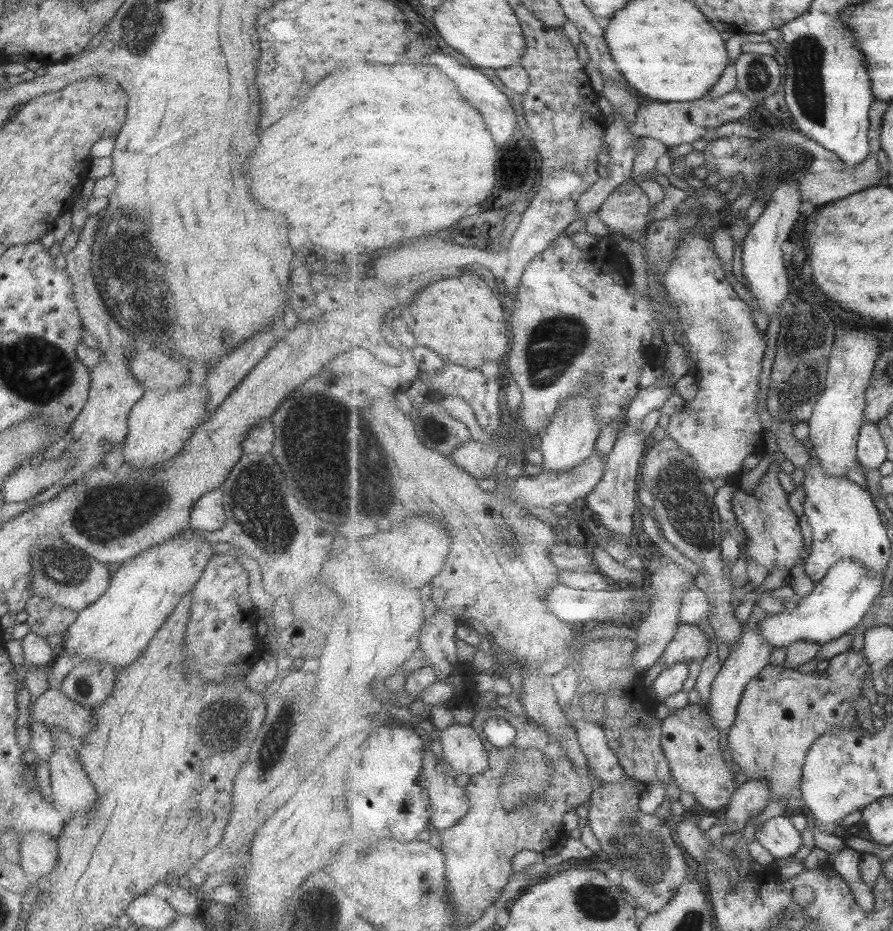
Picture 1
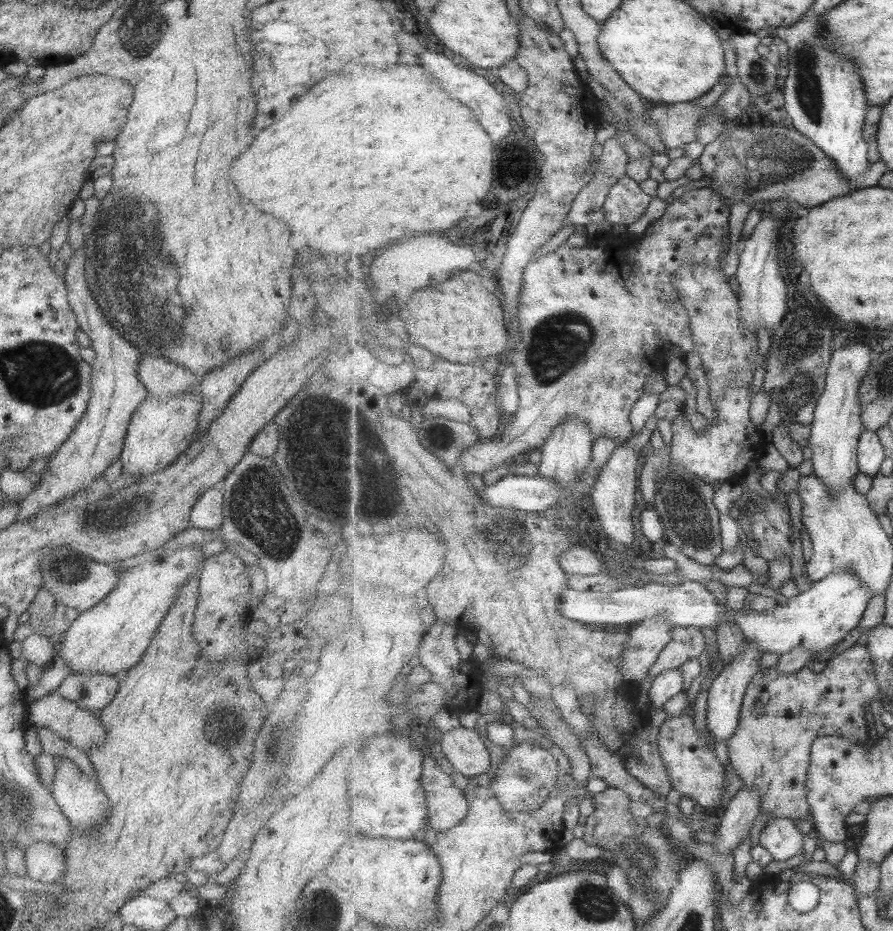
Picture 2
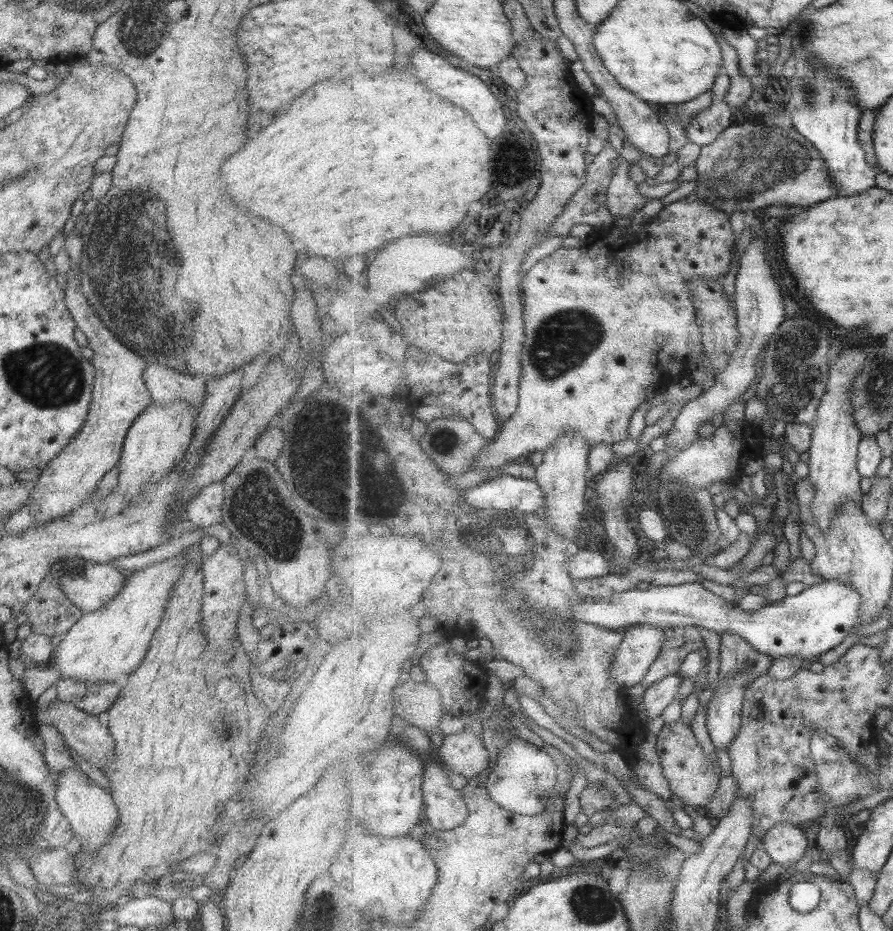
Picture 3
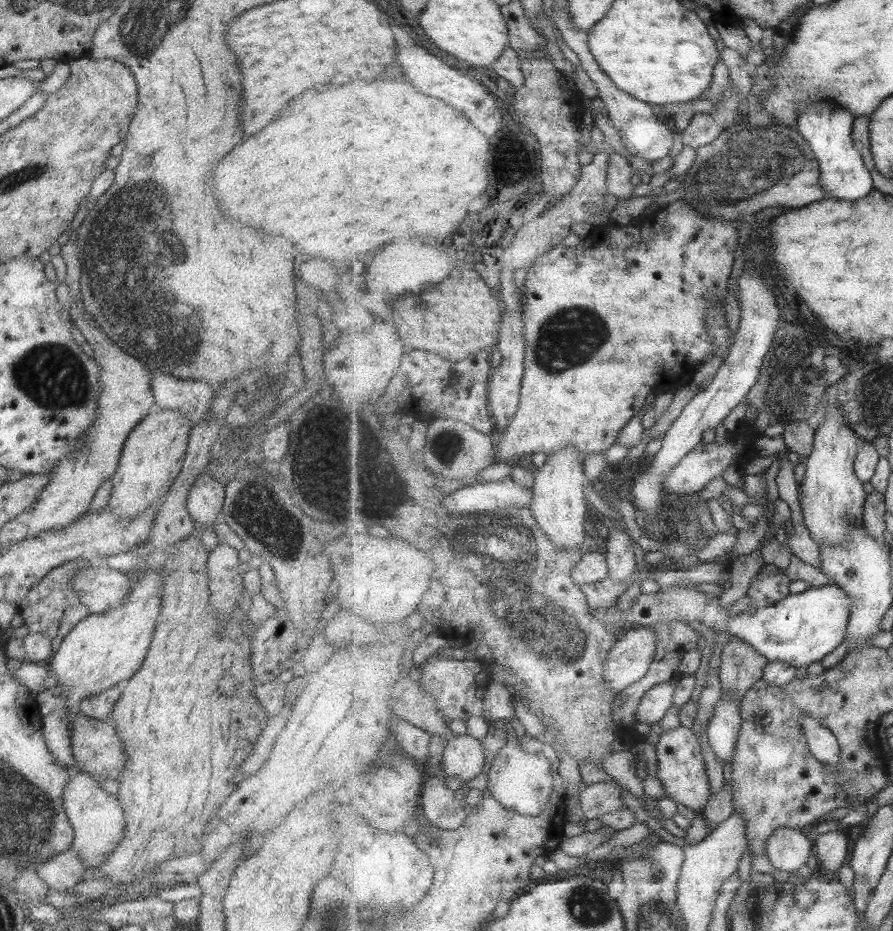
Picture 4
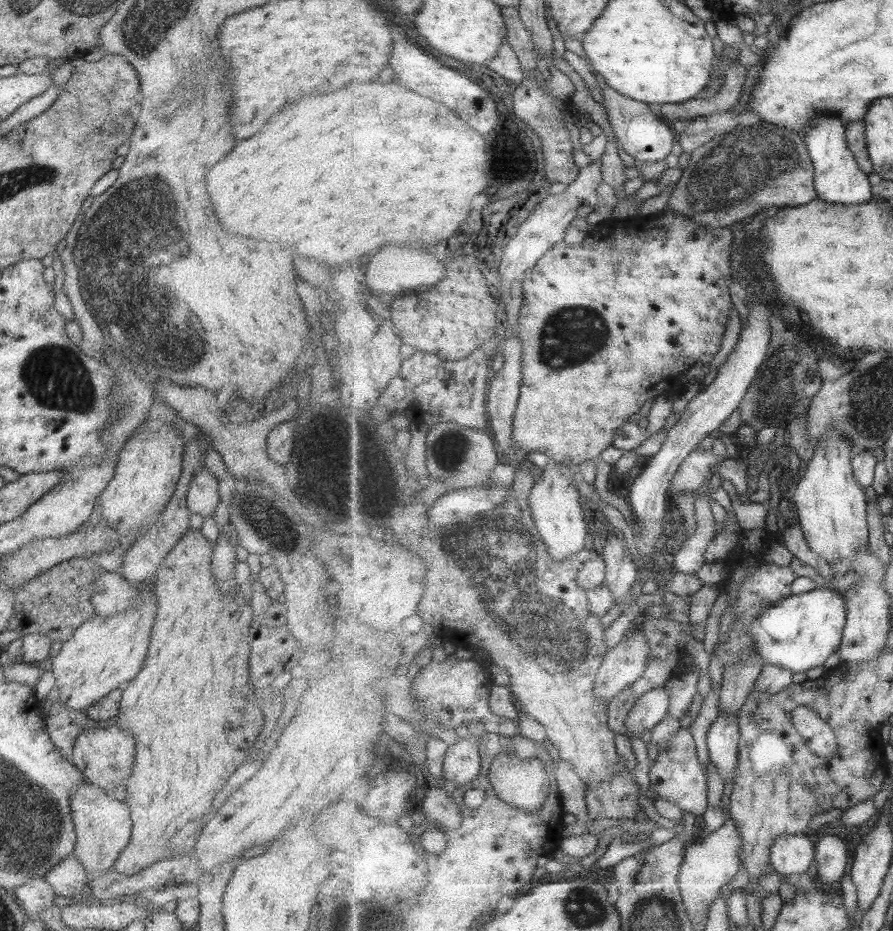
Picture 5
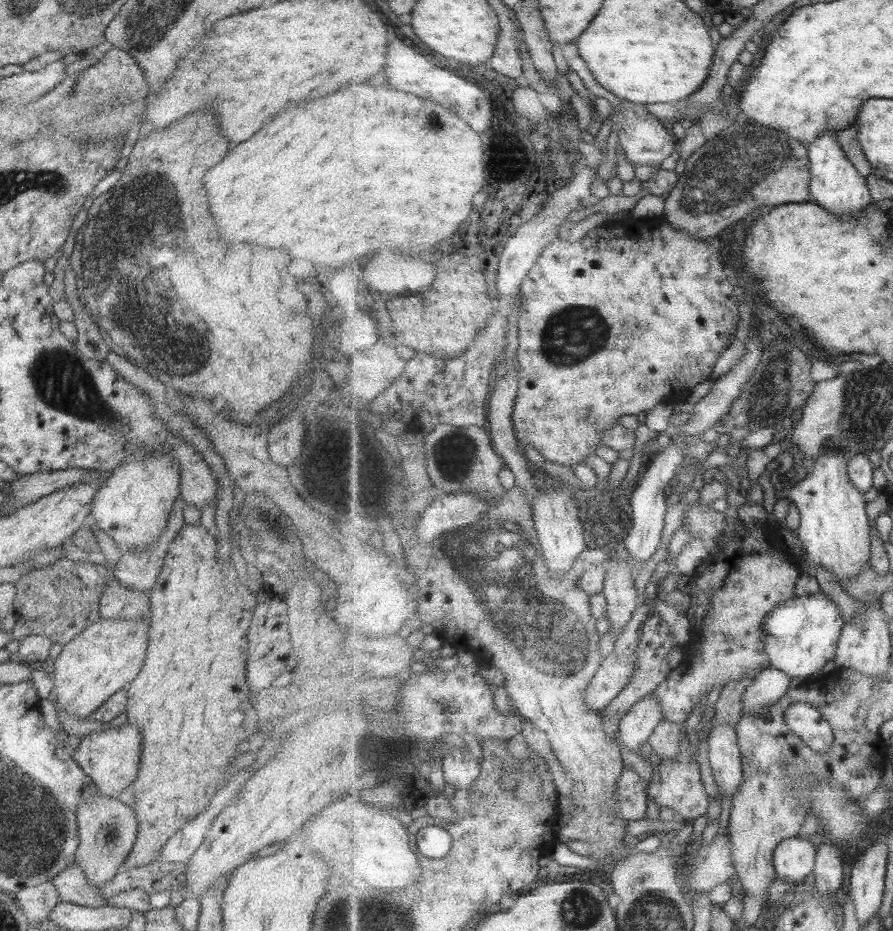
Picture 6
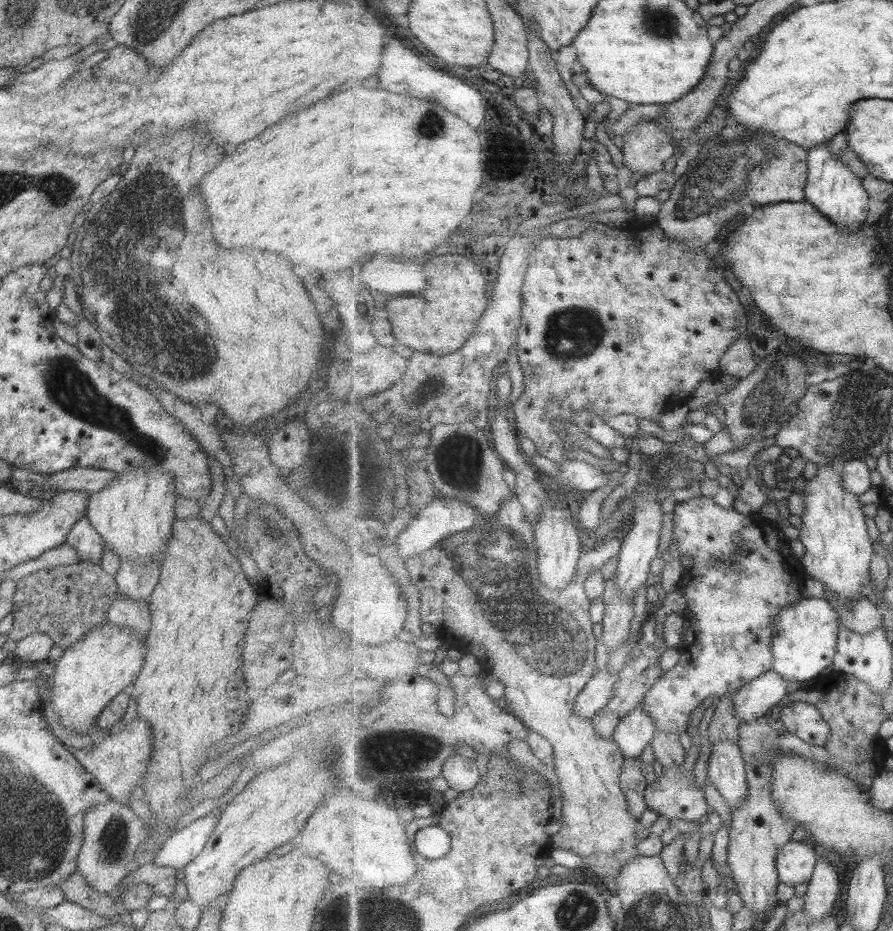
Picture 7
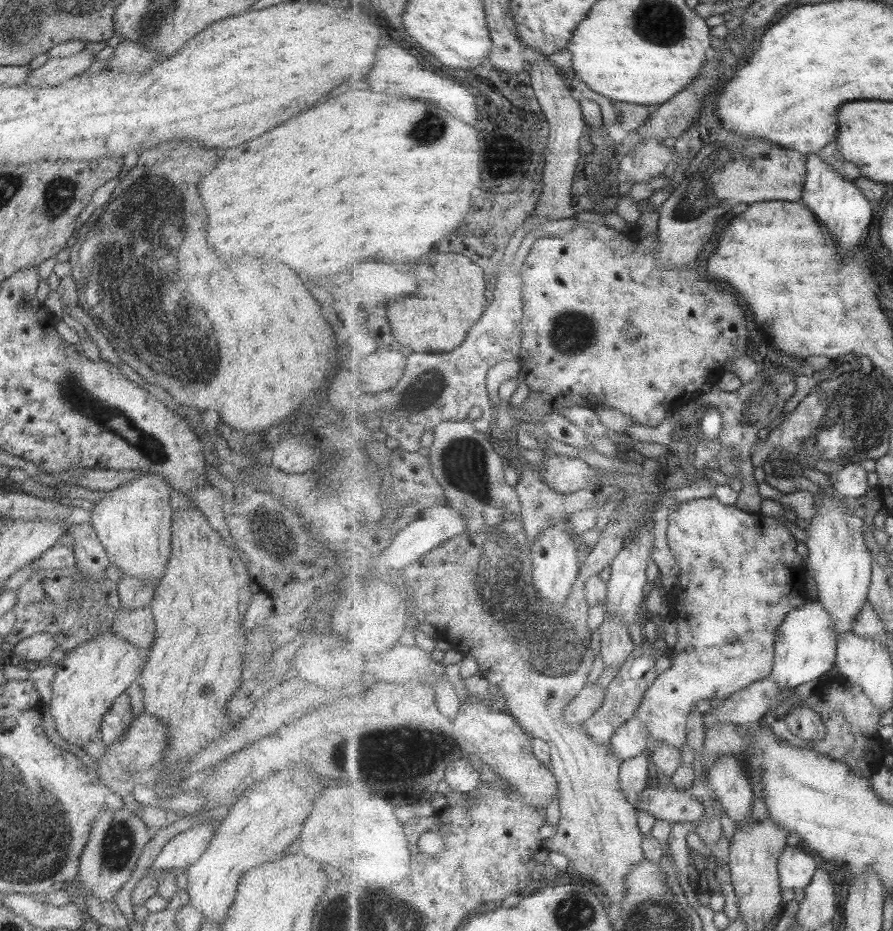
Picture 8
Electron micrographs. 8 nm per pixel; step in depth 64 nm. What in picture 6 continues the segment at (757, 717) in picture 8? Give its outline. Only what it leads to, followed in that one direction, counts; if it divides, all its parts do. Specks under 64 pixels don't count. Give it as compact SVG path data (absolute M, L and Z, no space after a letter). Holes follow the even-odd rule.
M775 667L763 669L744 694L744 712L759 714L763 708L775 704L792 687L792 676Z

